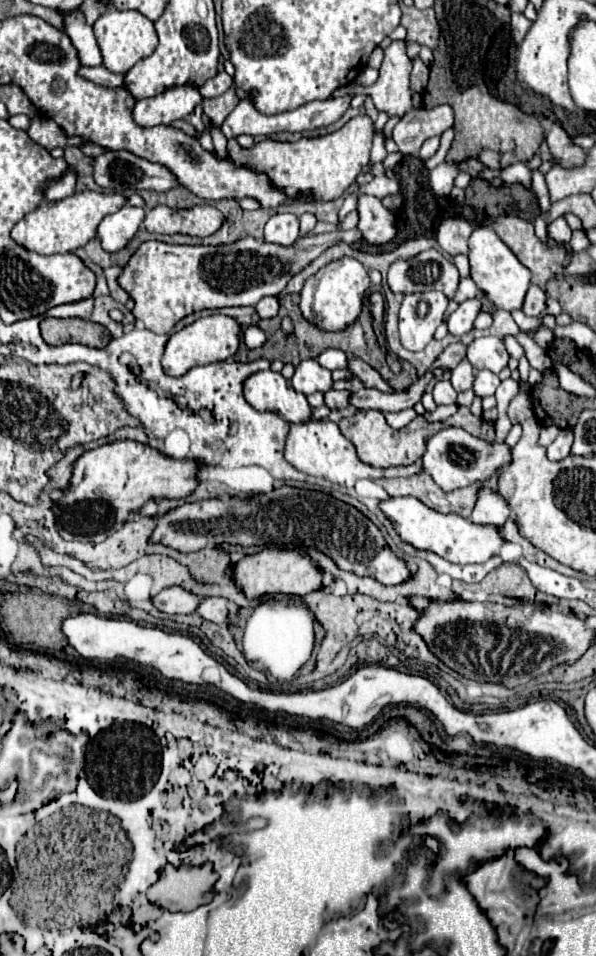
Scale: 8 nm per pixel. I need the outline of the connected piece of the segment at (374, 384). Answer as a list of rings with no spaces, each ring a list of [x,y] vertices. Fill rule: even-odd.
[[[348,356],[348,370],[352,370],[366,384],[366,388],[376,388],[380,392],[396,392],[388,382],[380,378],[380,374],[370,364],[366,364],[364,360],[358,360],[356,356]]]

